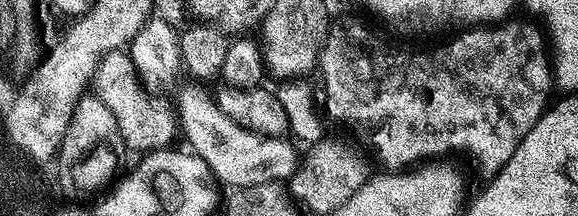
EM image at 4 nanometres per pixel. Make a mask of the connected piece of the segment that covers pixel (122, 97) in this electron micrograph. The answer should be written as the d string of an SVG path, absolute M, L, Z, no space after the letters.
M116 50L107 52L102 56L97 65L97 84L99 89L97 95L109 110L117 118L119 137L123 139L124 145L129 149L136 148L139 154L148 150L163 150L174 136L177 136L177 124L171 116L156 102L146 89L140 84L139 75L135 70L134 62L126 51Z

